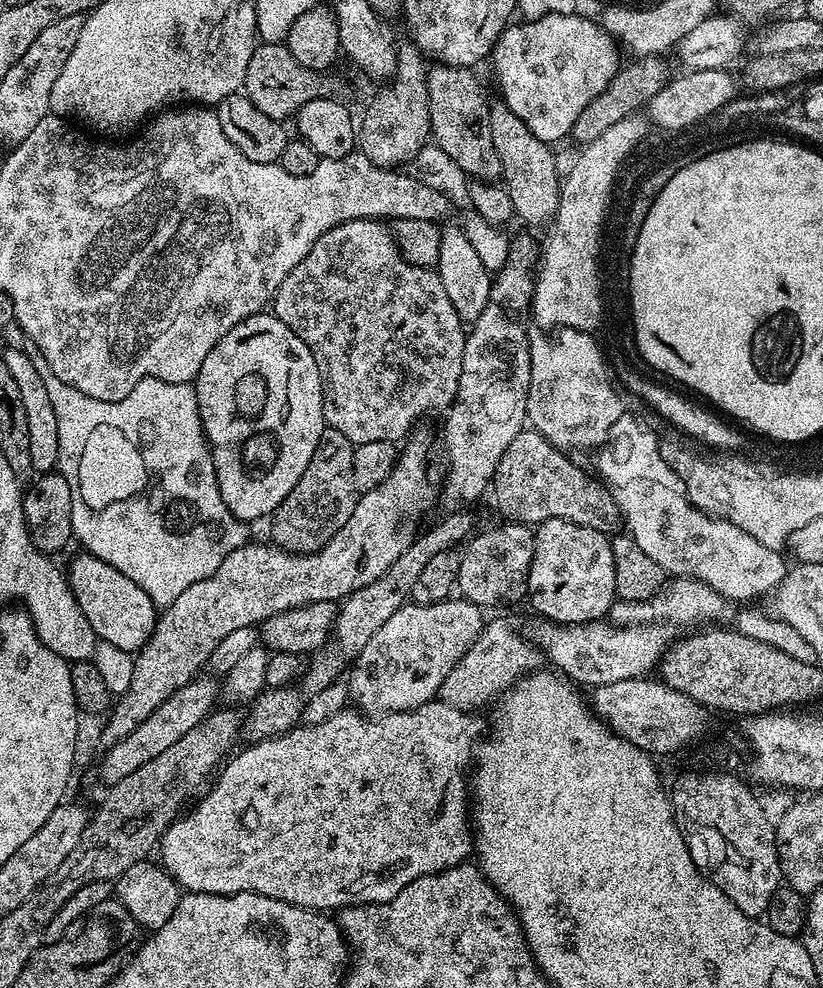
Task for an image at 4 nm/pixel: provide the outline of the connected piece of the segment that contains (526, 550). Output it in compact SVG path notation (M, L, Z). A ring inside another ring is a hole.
M500 522L497 528L473 535L462 552L462 570L458 570L459 595L472 604L516 604L528 595L530 566L534 562L535 531L527 524Z

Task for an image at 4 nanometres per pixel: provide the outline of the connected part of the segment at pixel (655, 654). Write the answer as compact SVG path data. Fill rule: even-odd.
M540 622L537 626L535 643L542 649L543 655L553 660L555 667L563 675L577 685L595 686L597 684L613 684L623 680L634 680L644 678L648 672L657 667L663 660L665 652L673 643L673 625L667 622L657 622L655 624L641 624L639 626L617 626L611 622L593 622L591 624L553 624L551 622Z

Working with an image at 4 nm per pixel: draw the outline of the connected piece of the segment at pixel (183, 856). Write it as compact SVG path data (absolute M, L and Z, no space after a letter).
M433 698L409 712L386 712L375 718L365 718L356 710L345 710L321 724L297 726L283 736L253 743L219 769L215 777L216 785L201 798L200 805L189 816L181 815L165 830L158 845L159 863L184 892L209 892L220 896L233 896L235 892L257 892L287 904L296 904L299 908L313 910L339 910L354 904L386 902L410 886L410 882L463 864L473 855L469 772L474 760L474 745L481 739L480 724L474 717L472 712L454 710L454 706Z

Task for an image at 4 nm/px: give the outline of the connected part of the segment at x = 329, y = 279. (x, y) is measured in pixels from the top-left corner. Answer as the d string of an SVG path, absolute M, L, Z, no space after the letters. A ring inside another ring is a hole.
M348 220L336 228L331 228L329 232L324 232L318 238L318 242L314 242L309 253L302 258L302 262L298 262L298 266L294 266L294 270L290 270L287 276L279 281L274 292L274 304L276 300L274 315L282 322L286 322L286 326L290 326L290 330L294 330L294 334L298 334L298 338L302 338L302 342L306 342L310 354L314 354L314 362L320 371L320 381L324 383L324 419L327 427L346 434L346 438L356 446L383 440L403 441L415 429L412 427L427 412L432 412L435 408L444 410L451 405L452 400L456 397L458 382L462 374L466 328L454 310L454 302L450 302L450 298L446 294L446 286L442 286L439 271L414 266L410 261L404 259L399 246L396 245L393 229L389 225L387 228L384 224L387 223L380 220Z

